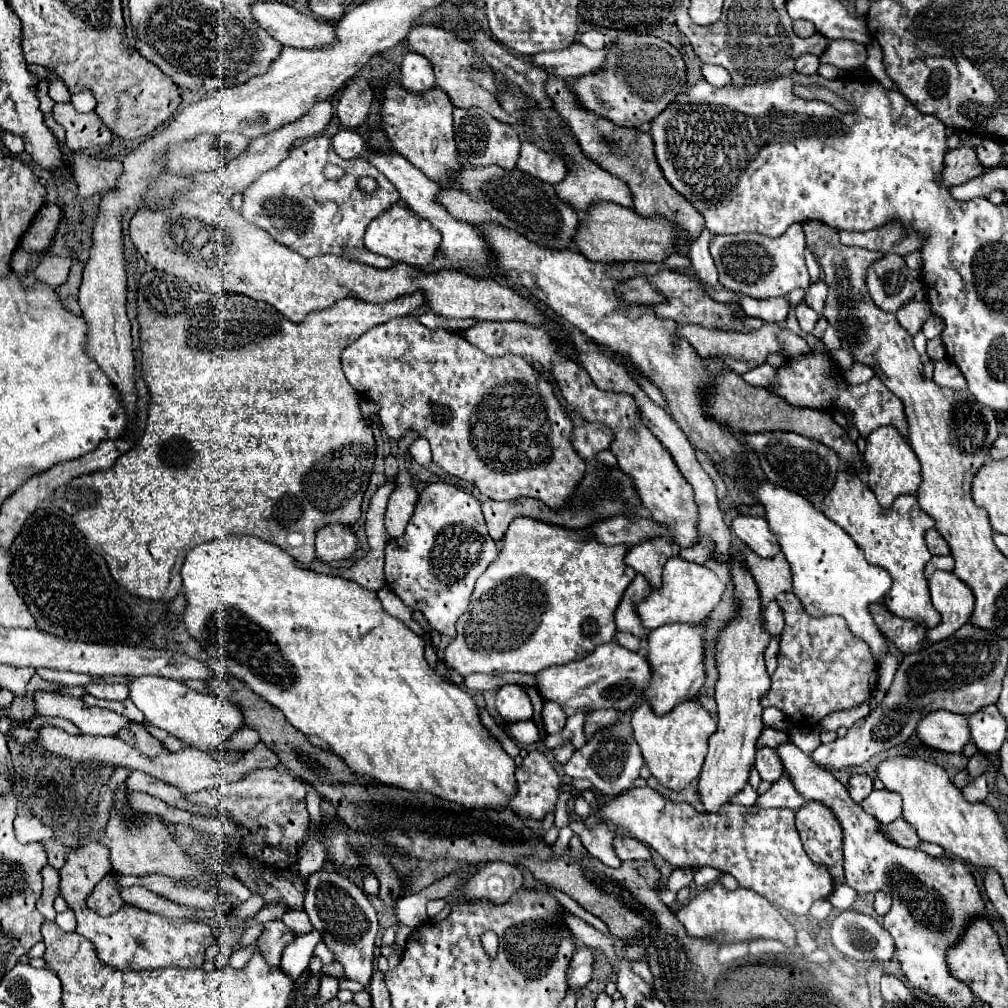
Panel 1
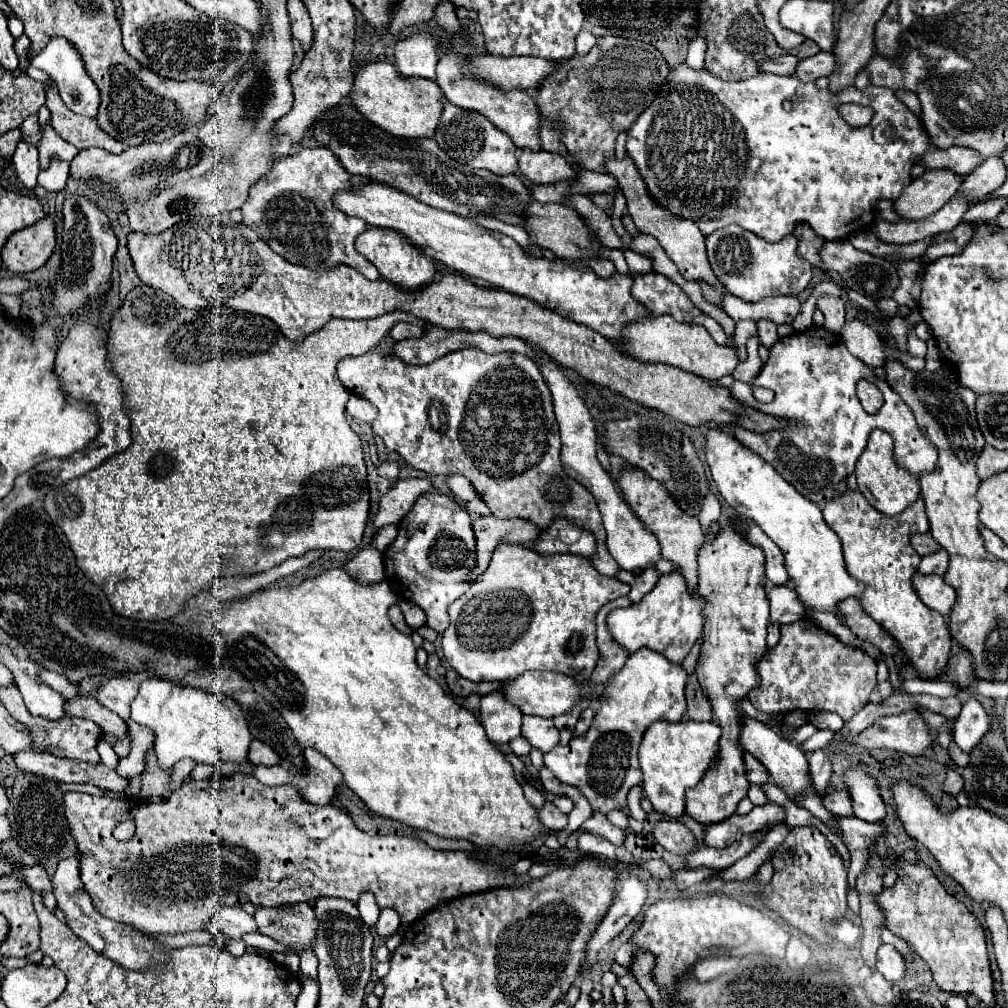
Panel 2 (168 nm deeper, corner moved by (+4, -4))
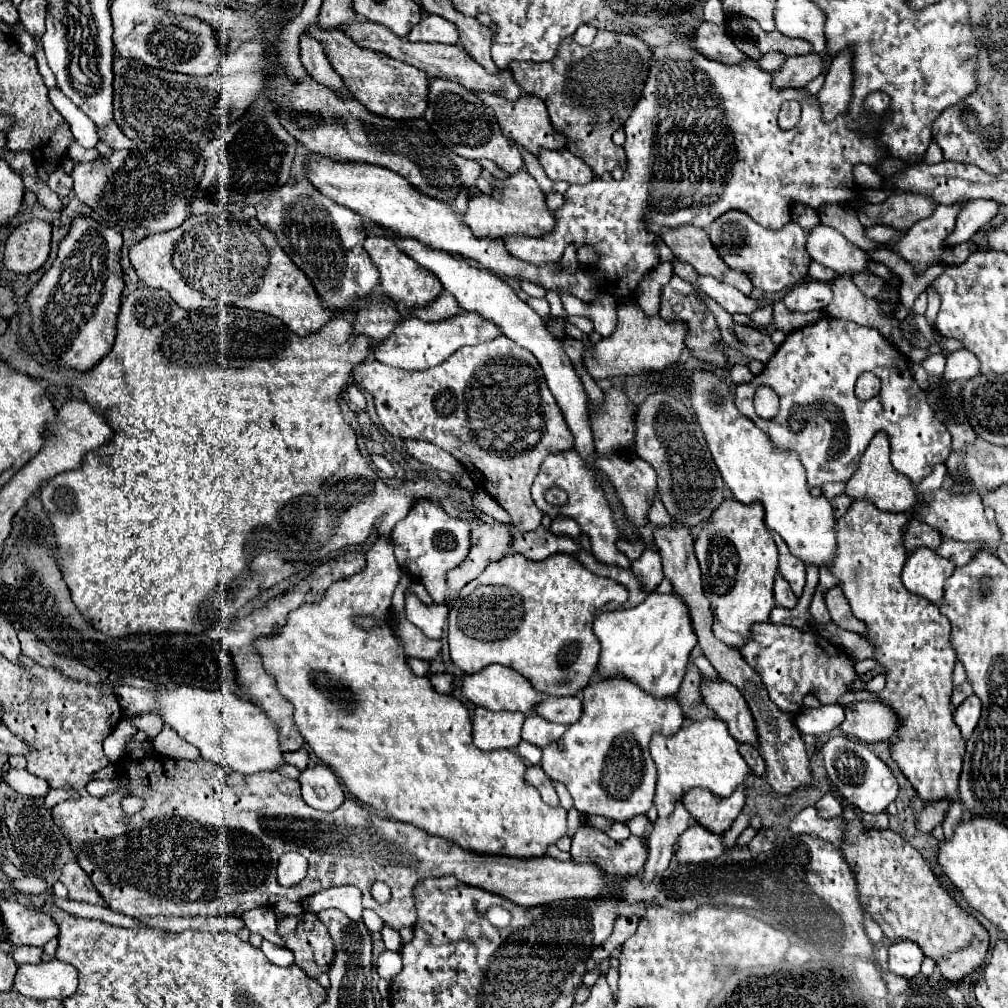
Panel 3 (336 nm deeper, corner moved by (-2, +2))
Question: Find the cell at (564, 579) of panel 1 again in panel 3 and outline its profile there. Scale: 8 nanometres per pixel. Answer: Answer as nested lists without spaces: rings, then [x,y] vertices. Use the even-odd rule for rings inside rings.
[[[508,553],[498,563],[490,563],[486,571],[470,581],[452,601],[448,615],[450,659],[464,673],[476,673],[486,665],[498,663],[524,675],[540,693],[554,697],[578,695],[578,691],[588,685],[600,657],[600,643],[592,633],[594,617],[619,609],[626,599],[626,587],[590,573],[572,555],[558,553],[544,561],[530,561],[518,553]]]

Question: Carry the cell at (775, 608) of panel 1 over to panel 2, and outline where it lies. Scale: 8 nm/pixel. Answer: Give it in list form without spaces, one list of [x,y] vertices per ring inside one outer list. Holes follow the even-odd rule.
[[[774,585],[768,591],[768,601],[770,601],[770,621],[772,623],[792,623],[788,617],[804,617],[804,607],[796,599],[796,593],[786,587],[786,585]]]

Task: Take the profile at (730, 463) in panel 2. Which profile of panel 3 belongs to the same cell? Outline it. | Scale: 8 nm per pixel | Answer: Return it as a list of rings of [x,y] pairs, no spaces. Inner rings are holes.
[[[694,371],[688,381],[688,397],[708,451],[734,497],[746,505],[760,501],[766,511],[768,529],[780,533],[794,557],[818,567],[824,563],[832,565],[836,555],[834,511],[824,495],[814,497],[808,491],[806,471],[802,469],[798,453],[774,447],[770,437],[738,411],[730,387],[716,373]]]

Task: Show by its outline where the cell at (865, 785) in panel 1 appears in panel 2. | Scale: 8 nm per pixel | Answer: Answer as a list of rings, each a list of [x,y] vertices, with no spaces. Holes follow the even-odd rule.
[[[834,791],[828,793],[824,797],[824,805],[826,809],[830,809],[834,815],[838,817],[846,817],[852,815],[852,797],[848,795],[848,791]]]

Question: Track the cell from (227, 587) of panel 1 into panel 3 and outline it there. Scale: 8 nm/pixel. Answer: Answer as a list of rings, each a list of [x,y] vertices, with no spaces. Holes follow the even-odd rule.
[[[380,535],[372,549],[366,553],[366,569],[362,573],[356,573],[344,581],[334,583],[328,591],[326,597],[320,603],[312,603],[312,605],[302,605],[298,609],[294,609],[288,615],[288,623],[282,627],[280,635],[276,637],[262,637],[256,641],[256,647],[264,659],[264,669],[276,677],[278,683],[278,691],[294,705],[294,723],[298,727],[298,731],[302,733],[302,737],[306,739],[306,743],[312,747],[314,755],[324,761],[330,769],[336,771],[336,775],[340,777],[340,781],[346,785],[346,789],[362,803],[378,809],[378,811],[386,811],[386,815],[394,821],[402,821],[402,823],[410,823],[430,835],[442,837],[466,851],[478,853],[478,855],[506,855],[506,857],[516,857],[516,859],[532,859],[532,857],[544,857],[546,849],[550,845],[554,845],[560,837],[566,835],[568,823],[566,823],[566,811],[562,807],[550,807],[546,805],[540,797],[538,791],[528,785],[524,781],[524,771],[526,765],[524,761],[514,755],[508,749],[500,749],[500,751],[480,751],[474,743],[472,743],[472,721],[468,715],[468,709],[454,697],[450,695],[438,695],[428,677],[416,677],[408,663],[406,663],[406,653],[404,653],[404,645],[400,641],[400,637],[386,627],[376,627],[370,631],[360,629],[358,625],[354,625],[352,617],[356,615],[372,615],[378,619],[384,619],[386,613],[390,611],[390,601],[392,601],[392,591],[398,585],[398,579],[402,575],[402,569],[394,557],[394,549],[388,537]]]

